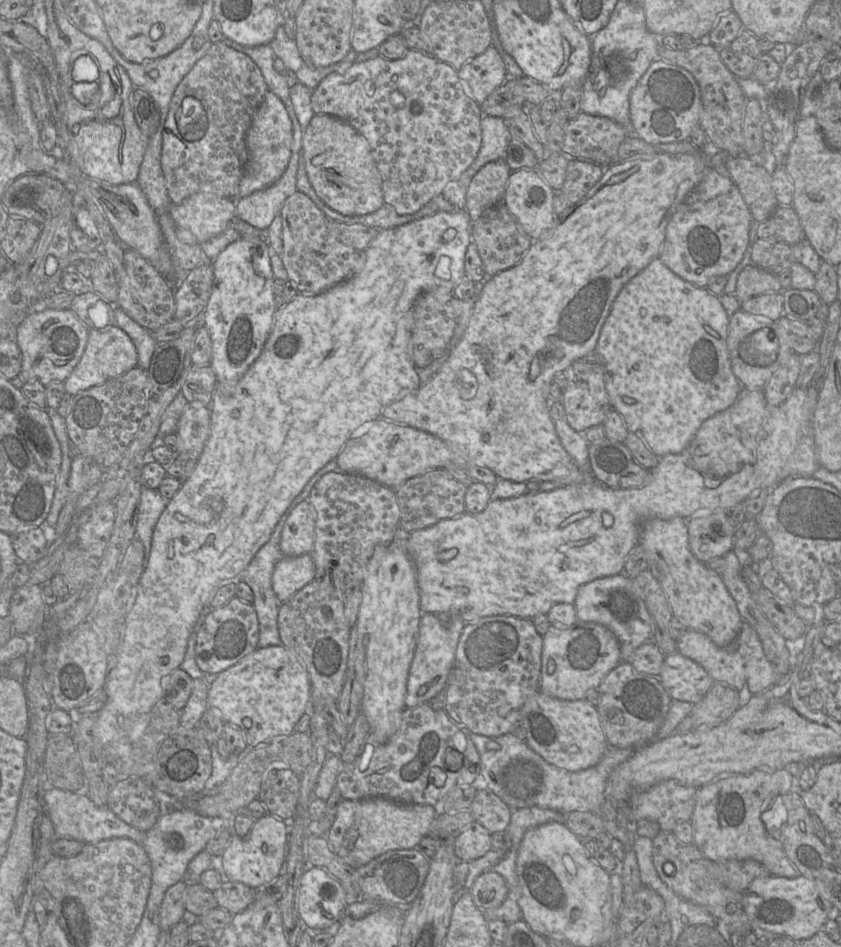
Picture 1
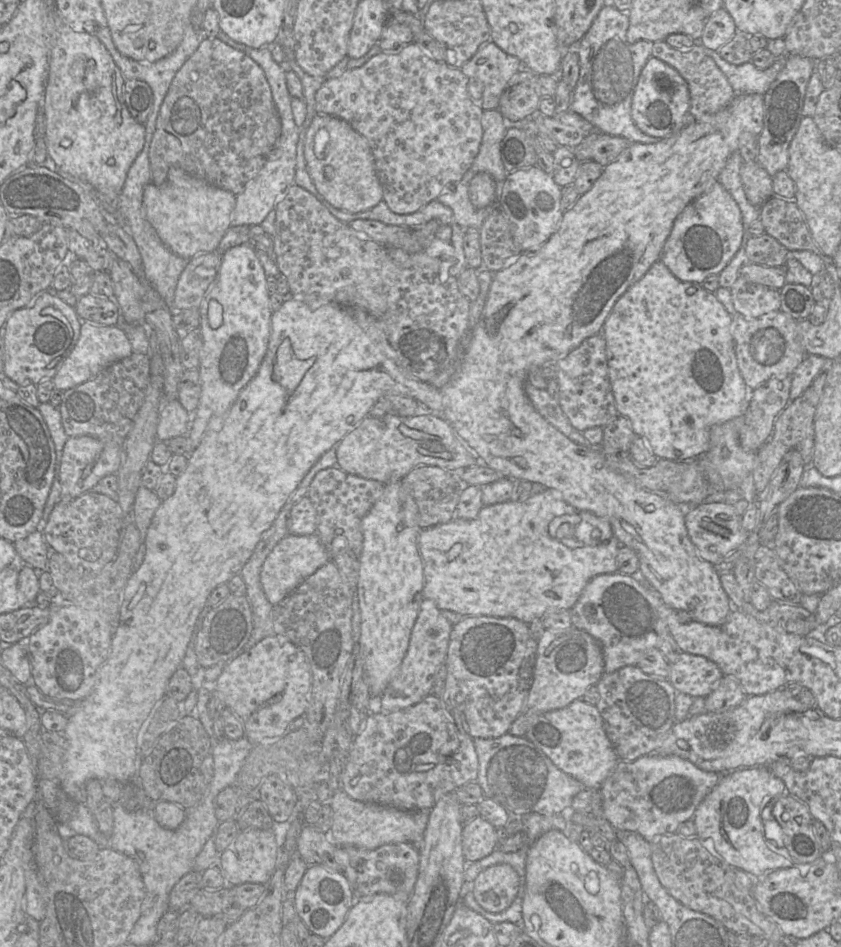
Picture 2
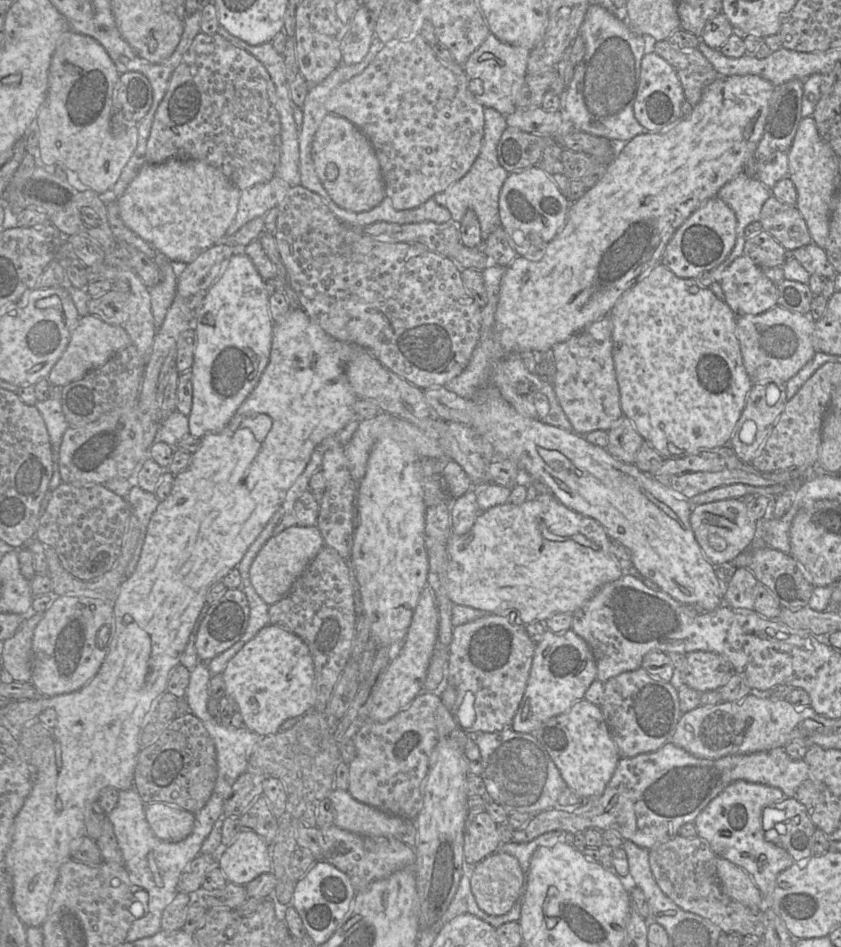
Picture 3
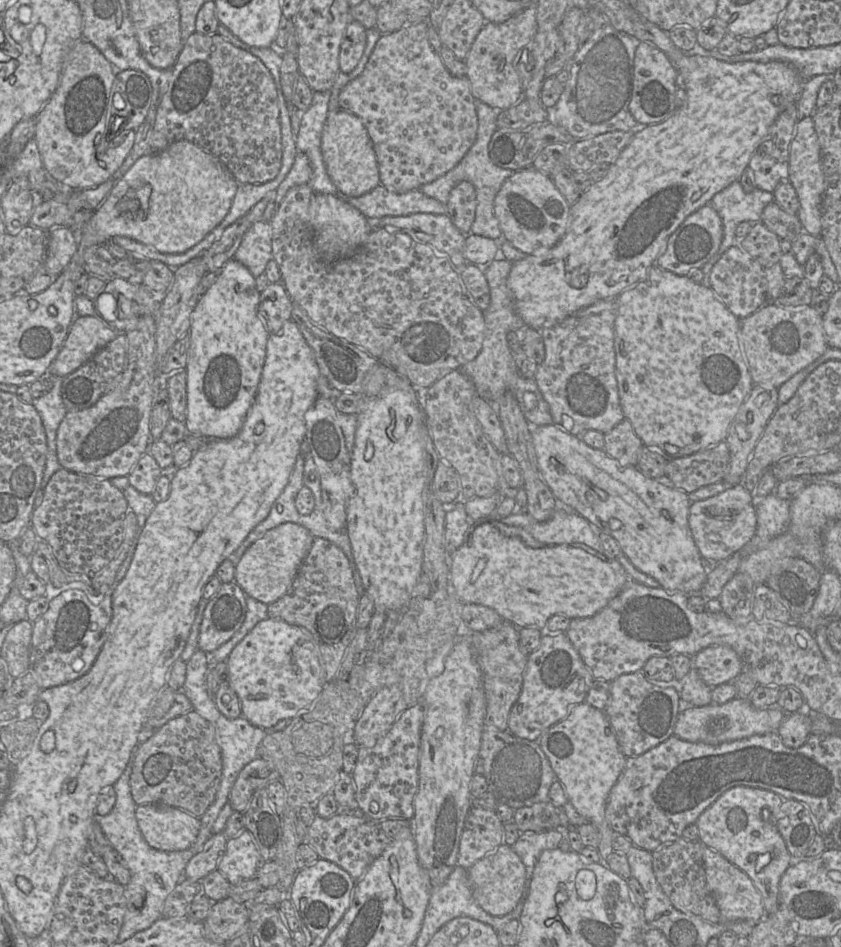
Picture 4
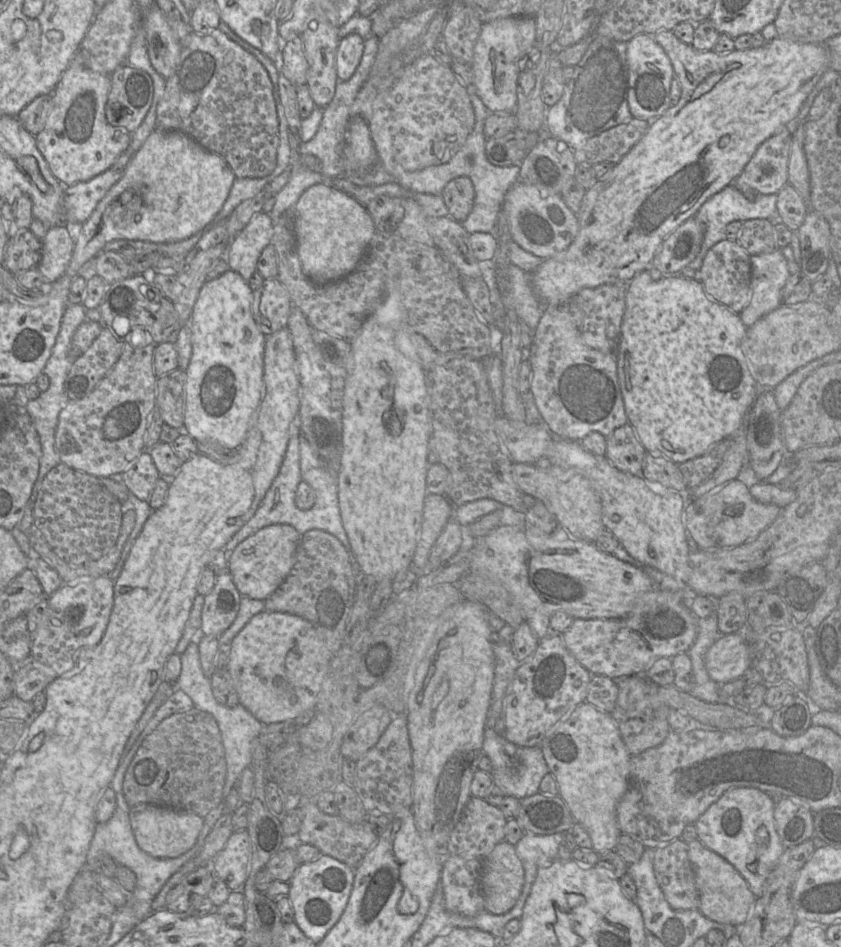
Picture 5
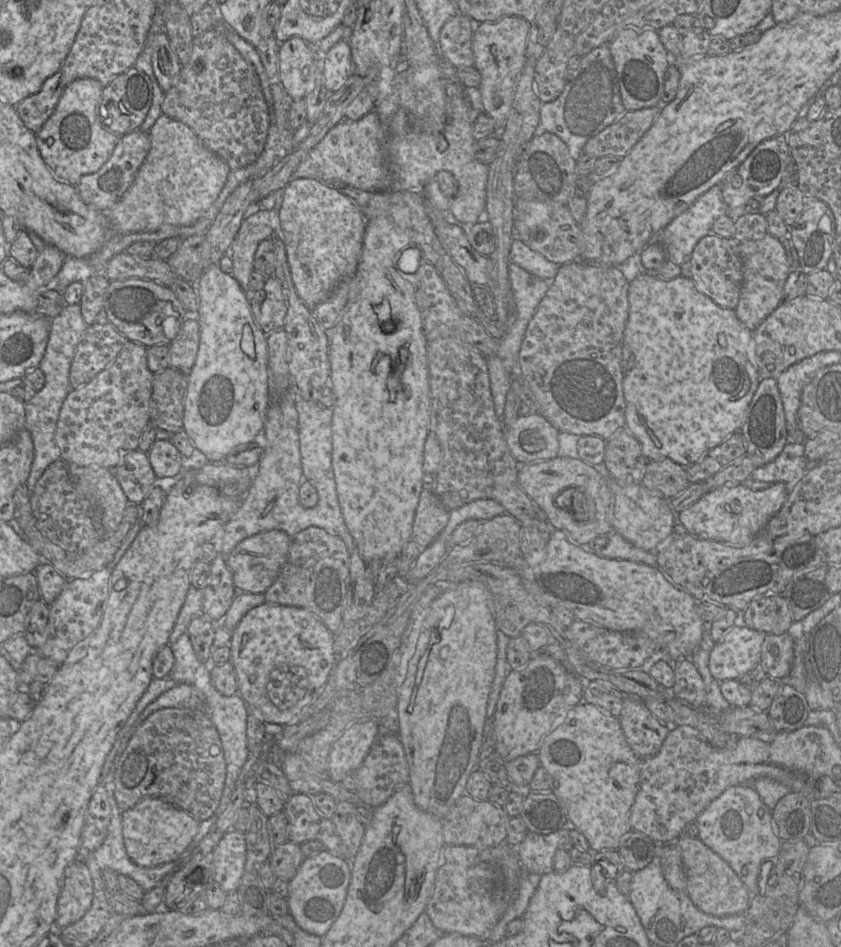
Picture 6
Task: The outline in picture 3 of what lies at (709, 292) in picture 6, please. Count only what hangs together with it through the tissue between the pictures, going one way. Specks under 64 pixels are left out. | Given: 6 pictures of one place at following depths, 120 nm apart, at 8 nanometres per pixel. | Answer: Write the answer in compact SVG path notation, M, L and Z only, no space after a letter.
M744 254L725 270L720 285L725 295L724 302L737 317L758 315L777 305L777 285L764 274L761 267Z

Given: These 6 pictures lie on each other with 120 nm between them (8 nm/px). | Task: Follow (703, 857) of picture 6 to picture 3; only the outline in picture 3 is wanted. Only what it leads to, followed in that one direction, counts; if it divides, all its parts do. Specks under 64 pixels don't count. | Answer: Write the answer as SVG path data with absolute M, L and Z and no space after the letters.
M717 857L717 874L724 893L731 899L752 909L761 909L762 894L744 869Z

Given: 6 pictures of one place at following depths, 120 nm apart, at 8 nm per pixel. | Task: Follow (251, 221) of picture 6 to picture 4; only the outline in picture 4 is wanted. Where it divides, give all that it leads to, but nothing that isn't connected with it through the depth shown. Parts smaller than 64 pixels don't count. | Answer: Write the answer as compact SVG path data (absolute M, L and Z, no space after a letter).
M261 219L247 230L233 258L257 278L264 273L267 263L273 259L271 241L271 224Z

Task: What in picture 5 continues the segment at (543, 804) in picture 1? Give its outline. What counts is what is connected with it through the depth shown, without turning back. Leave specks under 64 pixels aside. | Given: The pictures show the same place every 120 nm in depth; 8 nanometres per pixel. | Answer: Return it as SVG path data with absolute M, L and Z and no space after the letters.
M488 711L482 750L483 754L491 761L491 777L494 785L498 786L505 796L513 796L519 800L540 792L539 786L541 780L550 772L541 747L522 747L515 745L509 742L503 734L496 732L494 725L495 719L489 718Z

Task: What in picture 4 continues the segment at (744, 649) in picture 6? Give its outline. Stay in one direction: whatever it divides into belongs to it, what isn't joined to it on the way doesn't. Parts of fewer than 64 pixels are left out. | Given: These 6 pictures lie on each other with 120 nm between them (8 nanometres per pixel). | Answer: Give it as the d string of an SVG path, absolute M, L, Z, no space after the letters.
M713 645L692 657L699 677L710 687L732 682L743 670L737 653L726 645Z

